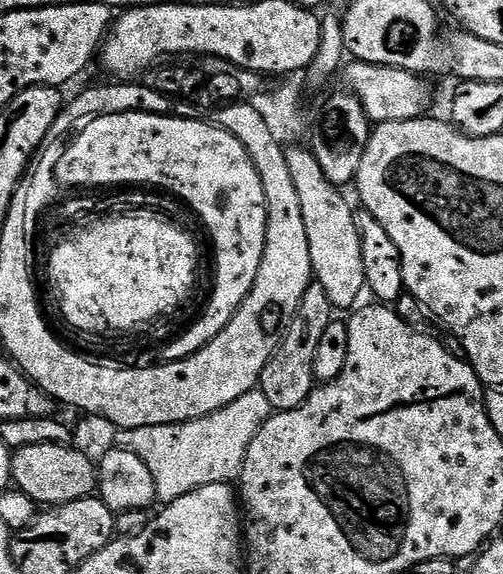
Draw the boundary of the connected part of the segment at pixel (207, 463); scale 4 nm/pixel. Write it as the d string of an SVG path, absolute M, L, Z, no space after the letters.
M254 389L231 401L231 405L186 423L118 430L116 446L135 453L151 473L158 500L162 504L173 503L195 489L203 489L203 485L232 484L240 480L247 449L272 414L273 406L267 397Z

